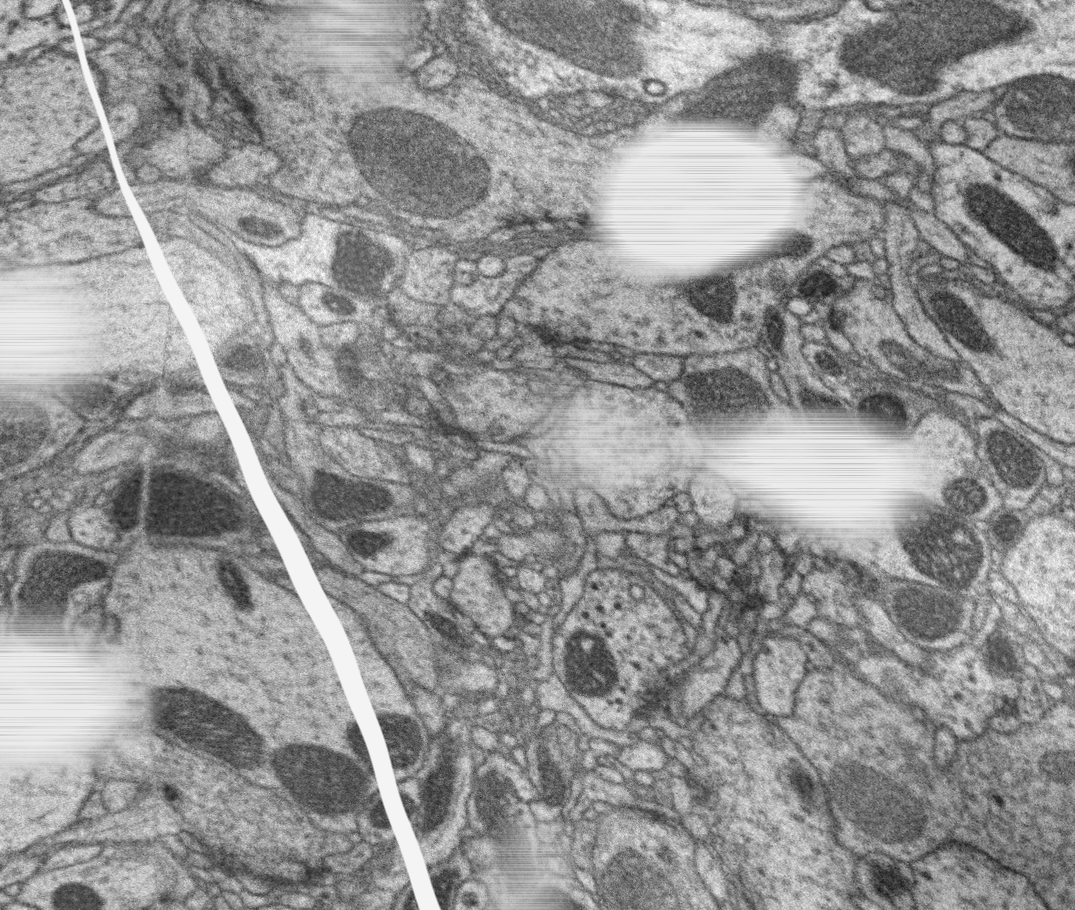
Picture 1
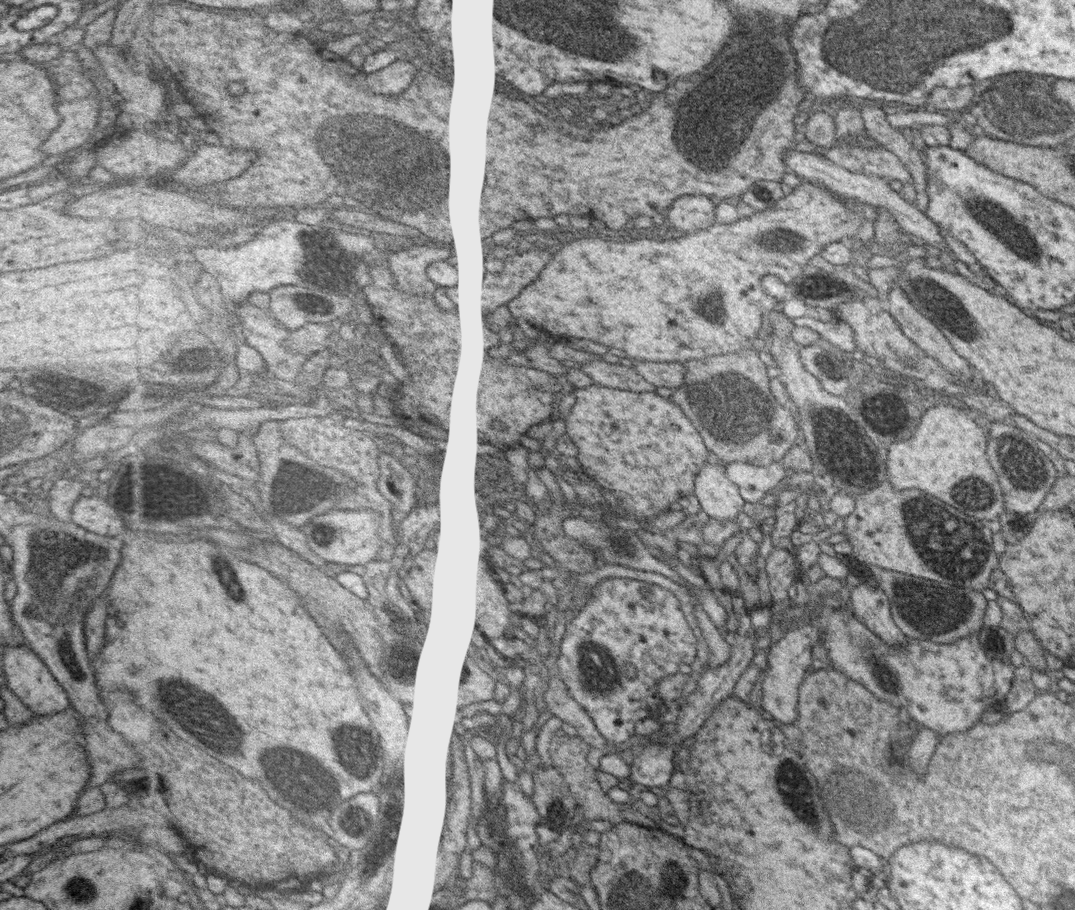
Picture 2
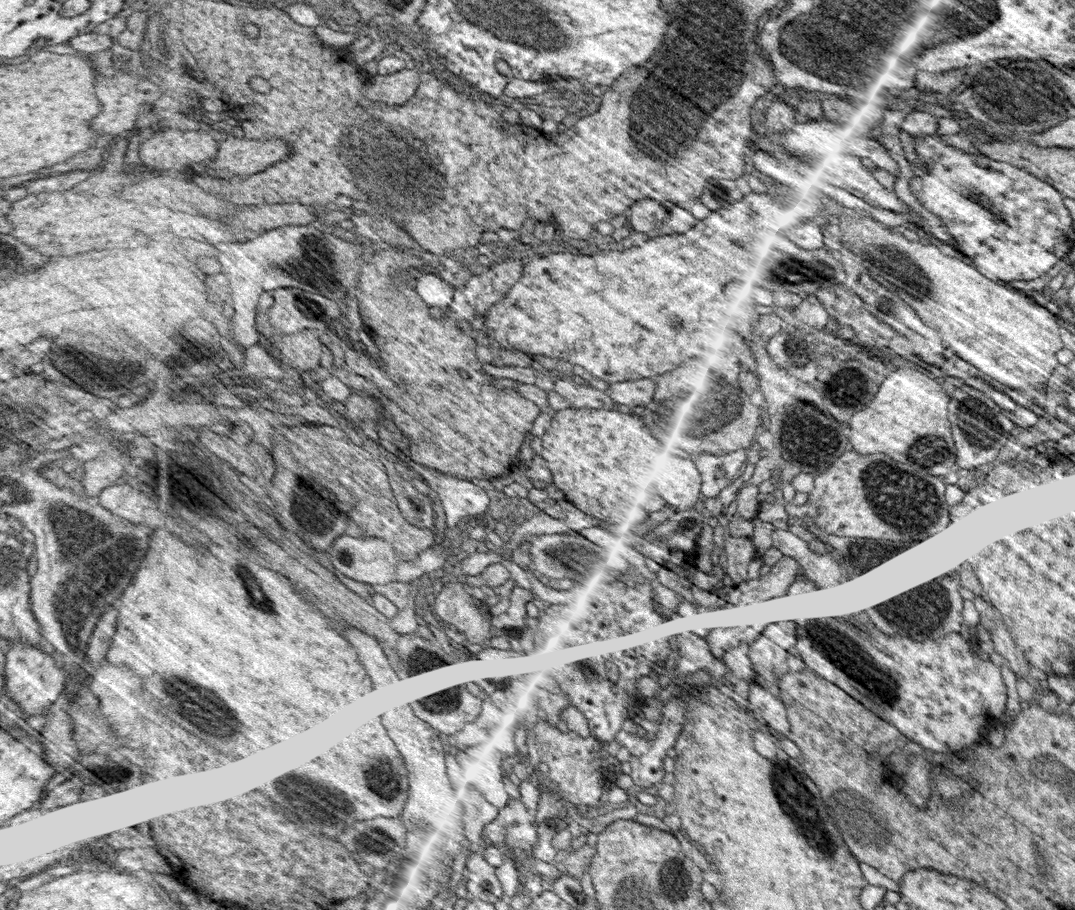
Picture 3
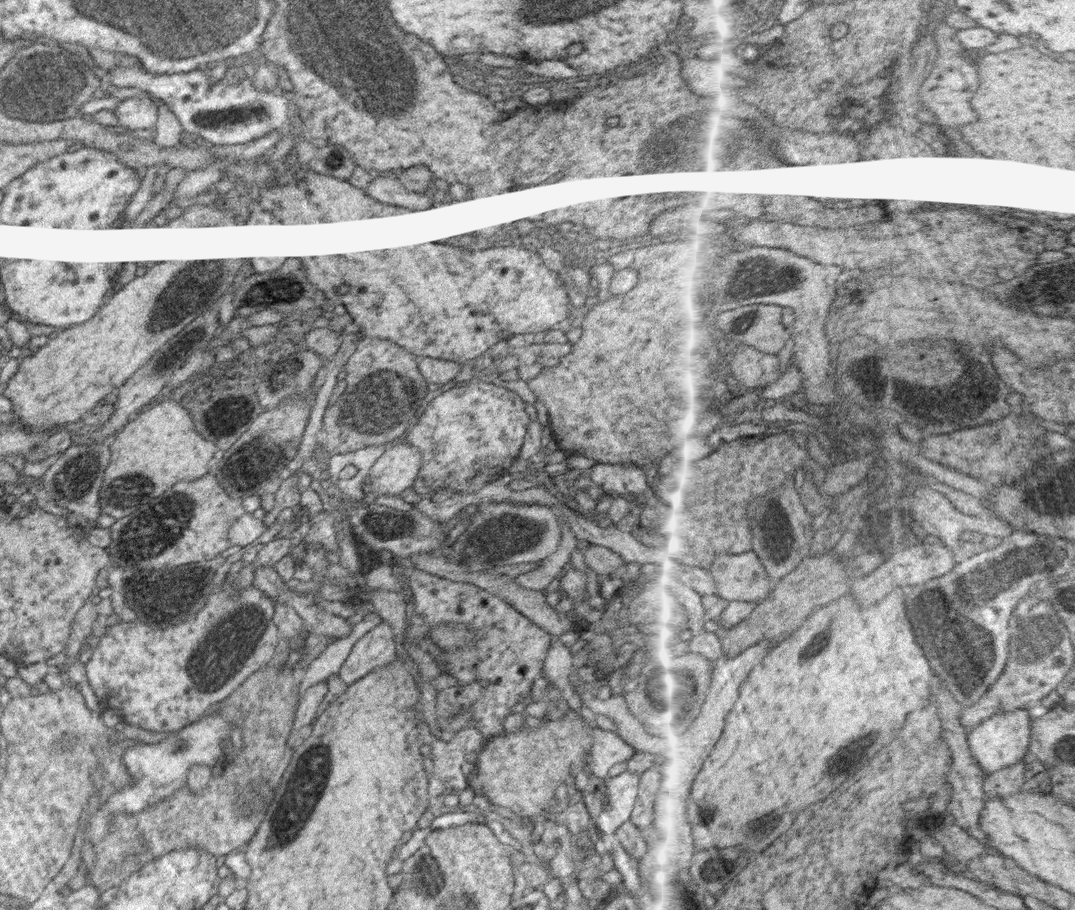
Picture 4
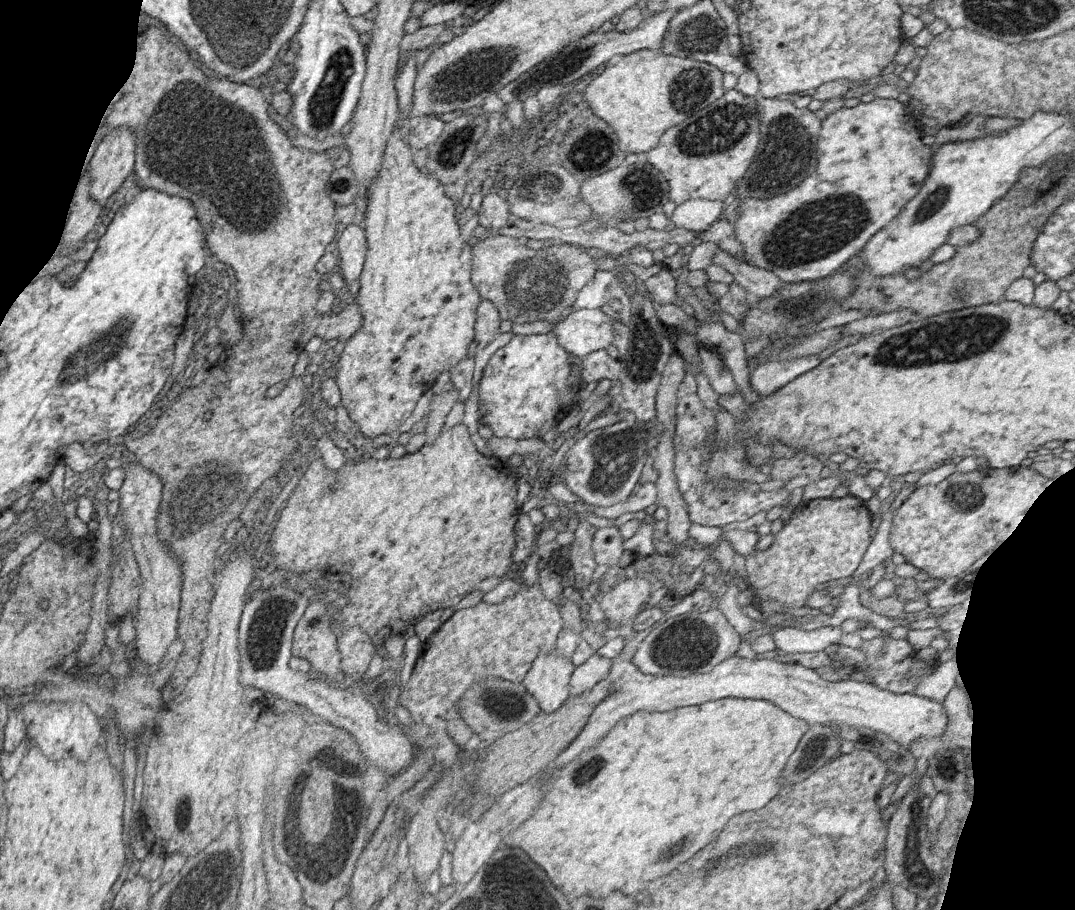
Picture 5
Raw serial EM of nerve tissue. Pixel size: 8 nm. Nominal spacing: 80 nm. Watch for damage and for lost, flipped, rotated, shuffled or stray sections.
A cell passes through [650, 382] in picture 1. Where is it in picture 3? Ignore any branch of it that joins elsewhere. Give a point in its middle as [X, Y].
[584, 397]

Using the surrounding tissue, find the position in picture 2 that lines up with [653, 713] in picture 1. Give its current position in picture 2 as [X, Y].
[665, 728]

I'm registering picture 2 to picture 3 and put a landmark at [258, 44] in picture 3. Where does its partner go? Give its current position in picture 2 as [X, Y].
[229, 46]

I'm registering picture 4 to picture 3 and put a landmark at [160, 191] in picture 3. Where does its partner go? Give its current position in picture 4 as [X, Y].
[907, 225]

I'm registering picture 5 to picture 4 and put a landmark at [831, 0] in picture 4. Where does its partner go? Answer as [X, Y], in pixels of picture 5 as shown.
[15, 580]

